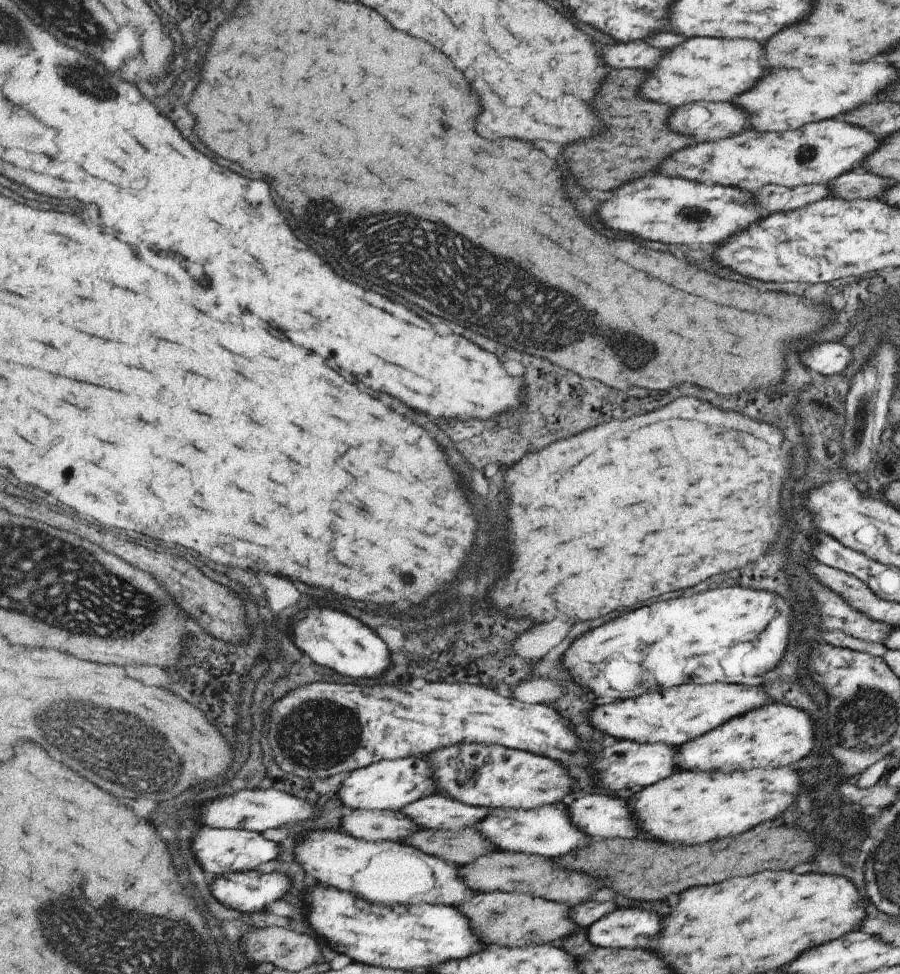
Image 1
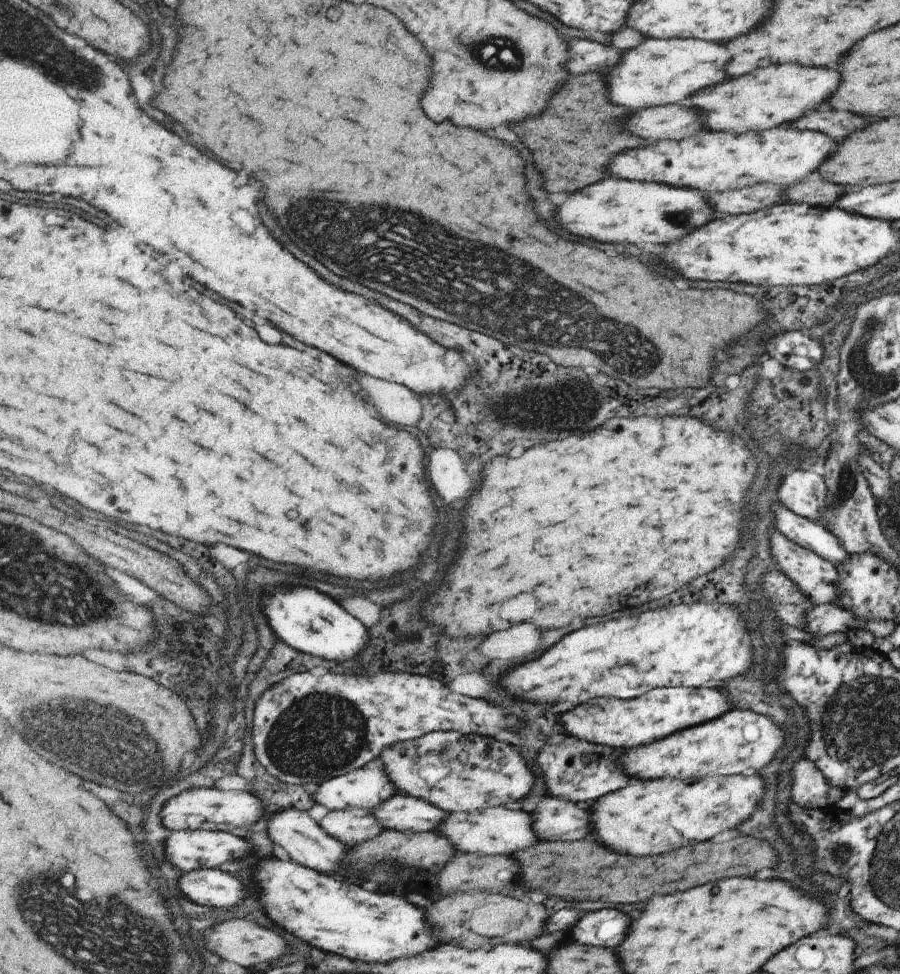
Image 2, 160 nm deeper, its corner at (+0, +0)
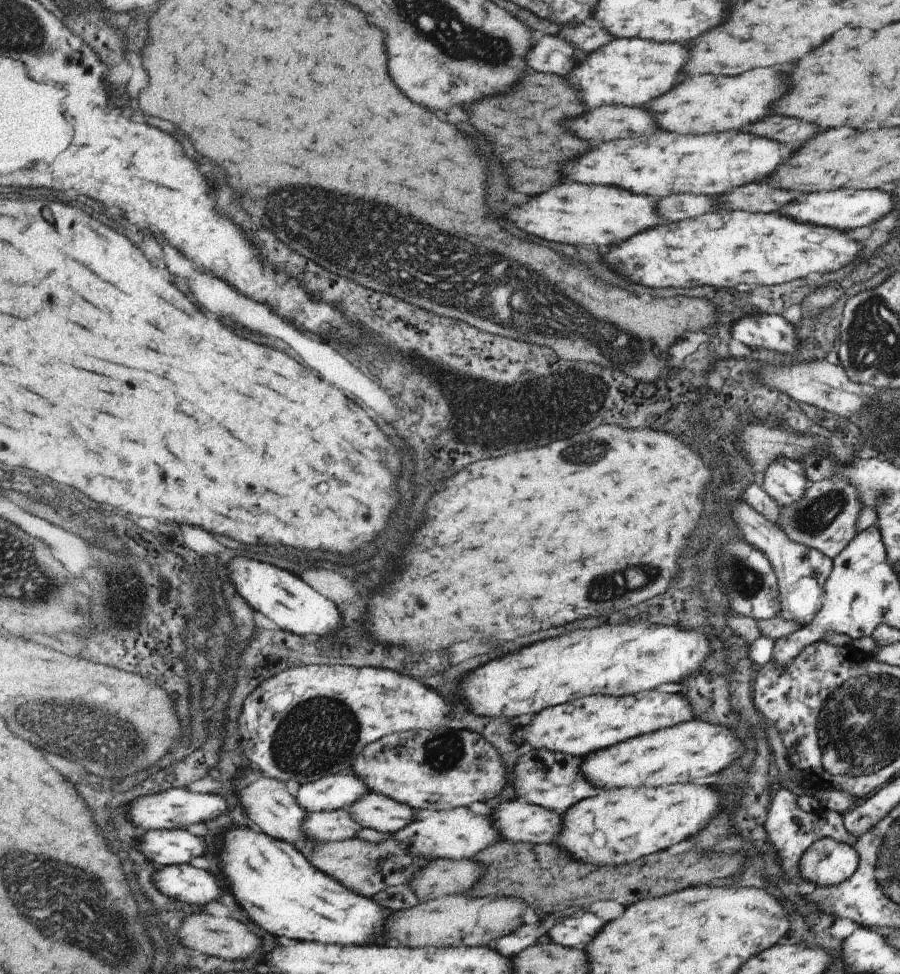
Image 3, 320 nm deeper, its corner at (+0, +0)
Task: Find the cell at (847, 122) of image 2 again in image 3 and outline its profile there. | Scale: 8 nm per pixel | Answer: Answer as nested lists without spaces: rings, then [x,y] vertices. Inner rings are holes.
[[[765,116],[763,120],[749,124],[747,132],[753,136],[767,136],[767,140],[779,140],[783,144],[795,144],[795,148],[797,148],[805,140],[809,140],[817,132],[817,128],[813,124],[805,124],[805,122],[799,122],[795,118]]]

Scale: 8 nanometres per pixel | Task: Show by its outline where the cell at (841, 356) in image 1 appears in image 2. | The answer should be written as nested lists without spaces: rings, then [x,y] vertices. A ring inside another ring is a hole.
[[[777,332],[763,342],[763,350],[779,364],[805,371],[815,368],[821,360],[823,348],[815,339],[807,338],[801,332]]]

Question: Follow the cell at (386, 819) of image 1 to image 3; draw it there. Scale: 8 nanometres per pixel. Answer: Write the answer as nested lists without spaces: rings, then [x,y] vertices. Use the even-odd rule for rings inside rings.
[[[347,809],[308,812],[305,822],[306,836],[317,843],[353,839],[362,828]]]

